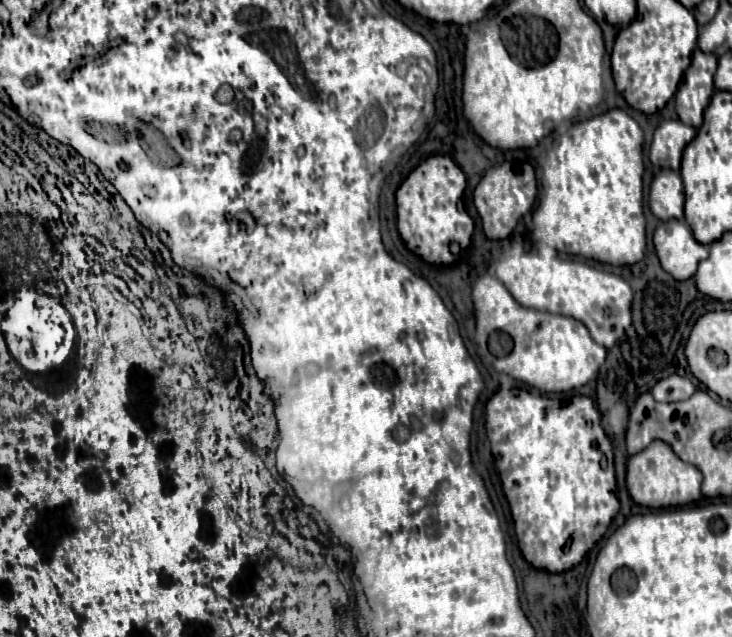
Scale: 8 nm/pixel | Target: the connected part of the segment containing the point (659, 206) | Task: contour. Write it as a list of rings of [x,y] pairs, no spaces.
[[[662,170],[654,176],[648,194],[650,210],[660,220],[682,220],[684,218],[684,186],[680,174]]]

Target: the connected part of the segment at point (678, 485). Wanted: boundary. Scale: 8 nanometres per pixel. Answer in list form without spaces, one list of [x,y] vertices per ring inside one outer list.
[[[652,442],[642,452],[630,456],[626,466],[626,486],[630,498],[648,508],[672,508],[698,502],[702,498],[700,484],[702,474],[694,466],[682,462],[666,442]]]

